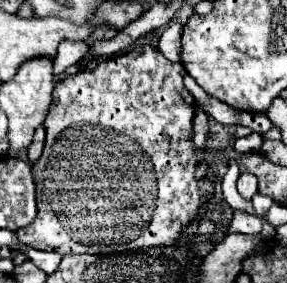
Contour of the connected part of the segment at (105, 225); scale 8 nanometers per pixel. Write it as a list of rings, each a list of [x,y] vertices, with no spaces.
[[[133,47],[129,53],[111,57],[101,61],[95,69],[85,69],[73,75],[67,75],[61,79],[53,89],[53,101],[45,119],[47,139],[41,159],[33,165],[33,181],[37,189],[37,217],[29,227],[23,227],[17,231],[17,239],[25,245],[31,245],[41,251],[53,251],[53,253],[123,253],[123,251],[135,251],[145,249],[151,245],[171,245],[177,241],[181,229],[185,229],[189,223],[197,219],[201,203],[211,199],[213,195],[213,175],[209,173],[203,181],[195,179],[195,159],[193,159],[193,141],[191,141],[191,119],[195,115],[195,99],[183,85],[183,65],[173,63],[163,57],[163,53],[157,47]]]

